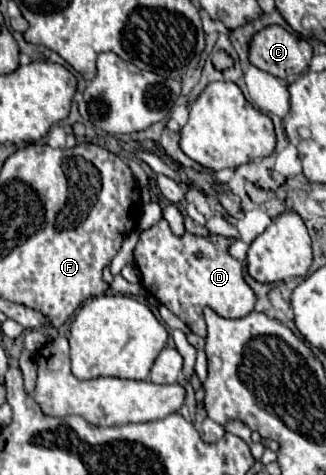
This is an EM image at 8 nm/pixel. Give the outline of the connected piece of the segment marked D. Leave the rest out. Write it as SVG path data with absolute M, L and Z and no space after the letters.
M162 218L152 228L140 232L134 248L134 262L140 268L142 286L148 294L160 300L172 314L184 320L194 334L207 336L203 317L204 306L210 306L222 318L242 318L254 310L256 294L244 280L242 264L228 254L228 246L236 238L226 236L196 236L184 232L176 236Z

